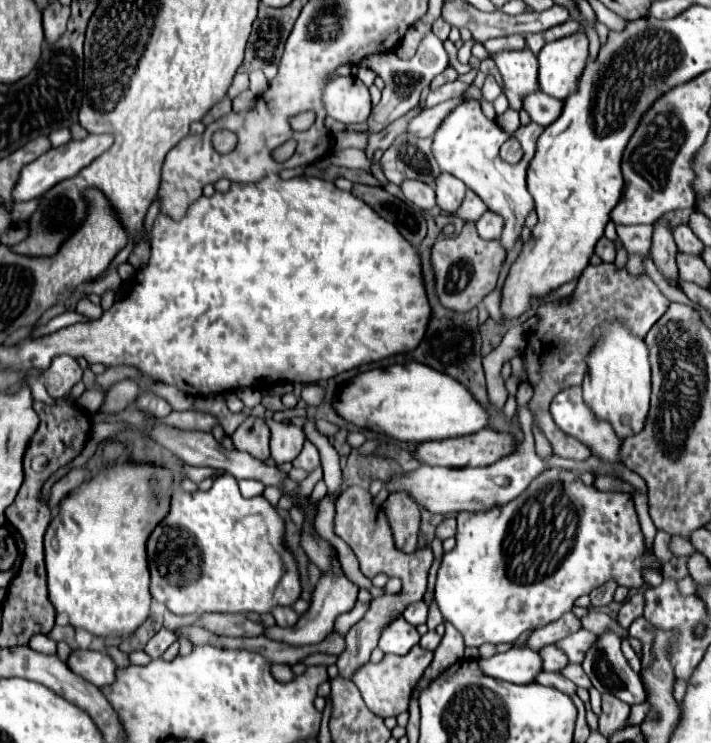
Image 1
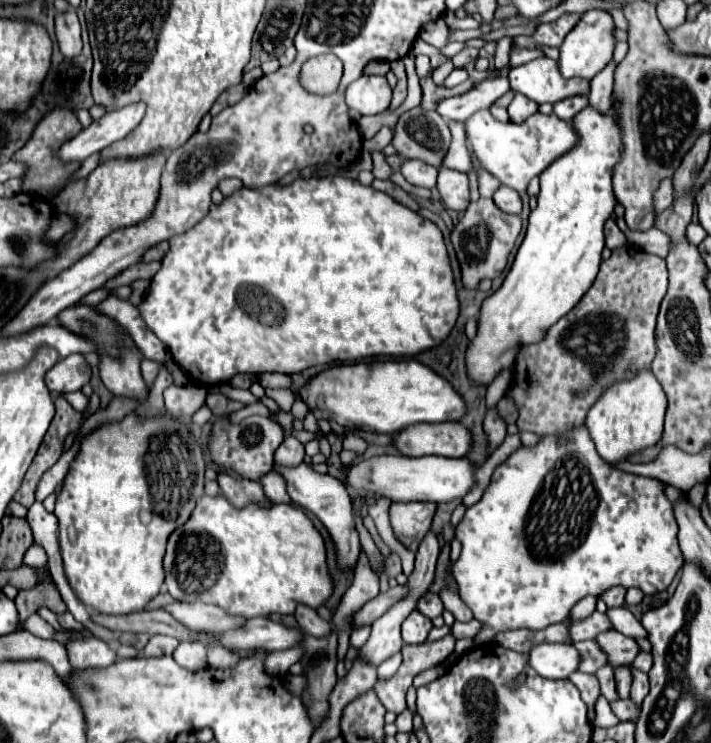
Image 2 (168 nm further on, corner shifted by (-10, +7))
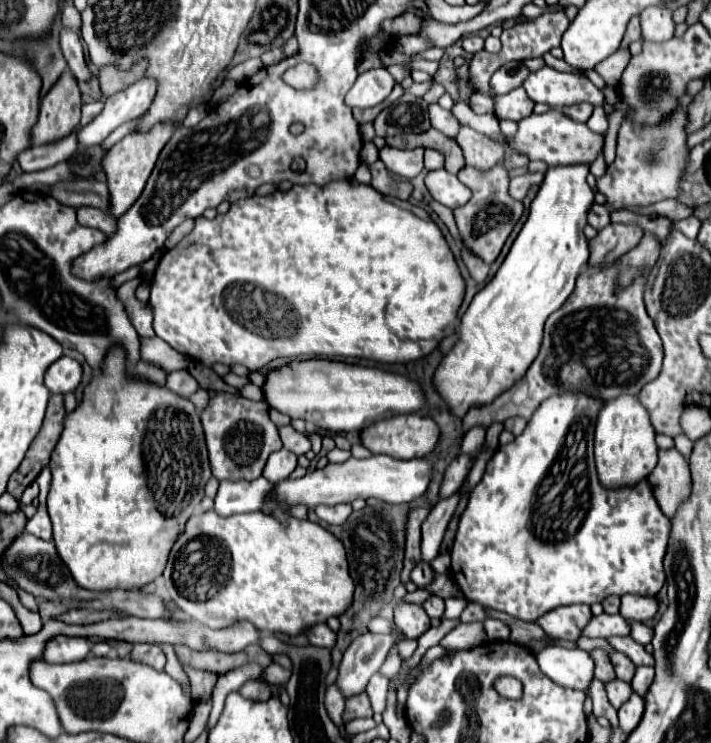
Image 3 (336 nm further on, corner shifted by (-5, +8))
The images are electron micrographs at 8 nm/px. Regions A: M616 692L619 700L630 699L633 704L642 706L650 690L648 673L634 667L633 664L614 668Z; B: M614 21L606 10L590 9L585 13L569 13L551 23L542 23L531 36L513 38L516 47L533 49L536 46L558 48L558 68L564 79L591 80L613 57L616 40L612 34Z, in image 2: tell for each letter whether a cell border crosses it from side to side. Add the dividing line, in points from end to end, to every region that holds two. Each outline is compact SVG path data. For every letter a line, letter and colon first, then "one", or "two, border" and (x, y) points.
A: two, border (626, 666), (631, 676), (630, 698)
B: two, border (580, 16), (569, 32), (558, 48)

